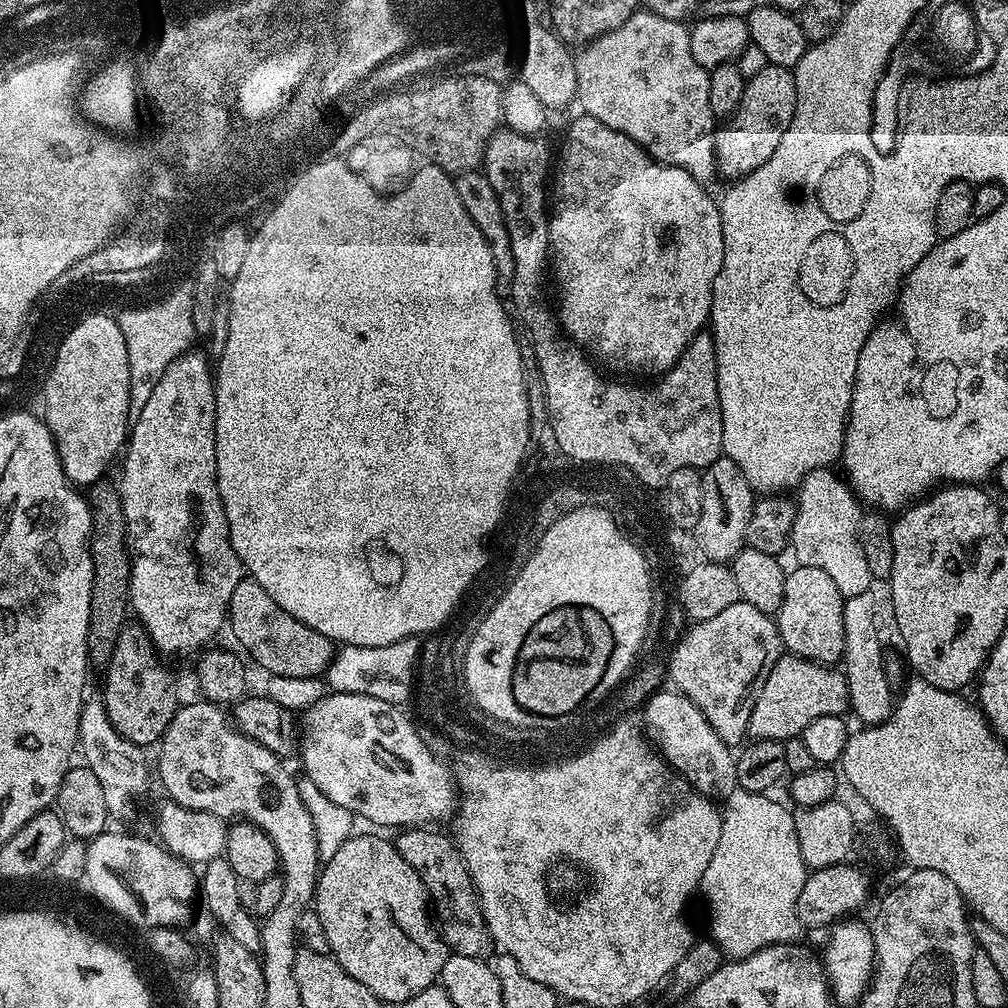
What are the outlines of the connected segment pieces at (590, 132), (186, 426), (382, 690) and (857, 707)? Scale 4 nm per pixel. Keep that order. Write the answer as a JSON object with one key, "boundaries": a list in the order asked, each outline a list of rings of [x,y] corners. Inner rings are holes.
{"boundaries":[[[[583,114],[577,116],[577,120],[568,128],[568,137],[565,138],[564,149],[560,152],[560,169],[558,169],[557,172],[555,169],[554,172],[554,207],[551,209],[548,217],[548,229],[550,230],[550,264],[554,269],[554,276],[556,272],[556,288],[560,291],[560,312],[558,308],[558,323],[562,329],[563,335],[567,336],[573,344],[583,349],[589,357],[599,361],[605,369],[617,368],[620,372],[656,372],[652,374],[669,372],[678,362],[678,358],[686,350],[688,343],[691,342],[698,333],[705,331],[706,325],[709,323],[712,314],[712,295],[714,294],[716,279],[722,270],[722,258],[724,257],[724,239],[722,238],[722,218],[720,217],[719,203],[714,199],[714,196],[712,200],[711,194],[704,189],[707,187],[705,187],[701,181],[694,179],[686,170],[682,170],[678,166],[659,164],[641,144],[634,142],[629,136],[622,134],[618,130],[610,130],[610,126],[606,126],[606,122],[598,122],[598,118],[585,116]]],[[[196,351],[182,353],[158,378],[158,386],[154,386],[146,406],[142,406],[142,414],[131,425],[122,456],[124,473],[118,481],[132,563],[130,608],[138,624],[148,632],[156,651],[165,657],[195,657],[203,653],[219,634],[220,627],[225,627],[230,594],[234,594],[234,586],[246,576],[228,537],[226,514],[218,494],[214,368]]],[[[415,636],[390,642],[390,646],[350,646],[343,645],[333,655],[332,665],[328,667],[326,681],[328,688],[333,692],[345,692],[346,694],[366,694],[370,698],[382,698],[382,702],[390,702],[397,706],[403,705],[404,699],[414,692],[414,673],[418,668],[418,657],[422,647],[421,641]]],[[[869,590],[845,599],[843,606],[844,655],[842,671],[847,679],[849,709],[863,725],[880,724],[891,716],[894,707],[892,682],[886,670],[884,644],[879,640],[874,624],[875,597]],[[844,664],[844,665],[843,665]]]]}

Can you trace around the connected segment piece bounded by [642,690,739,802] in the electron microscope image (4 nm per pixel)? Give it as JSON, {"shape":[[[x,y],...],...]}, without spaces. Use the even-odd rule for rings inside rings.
{"shape":[[[667,691],[653,693],[642,708],[642,723],[647,736],[660,756],[680,776],[686,777],[696,792],[718,802],[727,799],[739,787],[736,759],[731,747],[718,738],[705,715],[688,698],[678,691]]]}

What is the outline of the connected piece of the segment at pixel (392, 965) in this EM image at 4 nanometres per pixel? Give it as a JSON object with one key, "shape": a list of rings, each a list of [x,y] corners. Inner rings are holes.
{"shape":[[[353,835],[346,842],[342,842],[342,847],[334,853],[334,858],[323,861],[320,876],[316,879],[314,909],[326,932],[326,942],[329,943],[332,959],[339,962],[342,970],[346,974],[350,974],[350,978],[362,982],[362,986],[366,986],[366,990],[370,990],[378,999],[385,1000],[388,1005],[403,1006],[410,998],[414,998],[414,994],[422,994],[422,990],[433,987],[439,981],[440,971],[448,961],[450,953],[445,948],[444,940],[440,937],[437,925],[434,923],[434,916],[430,911],[428,891],[422,878],[418,878],[418,870],[414,870],[414,866],[410,866],[410,862],[406,862],[406,858],[402,858],[402,854],[398,854],[395,843],[387,835],[376,837]]]}

